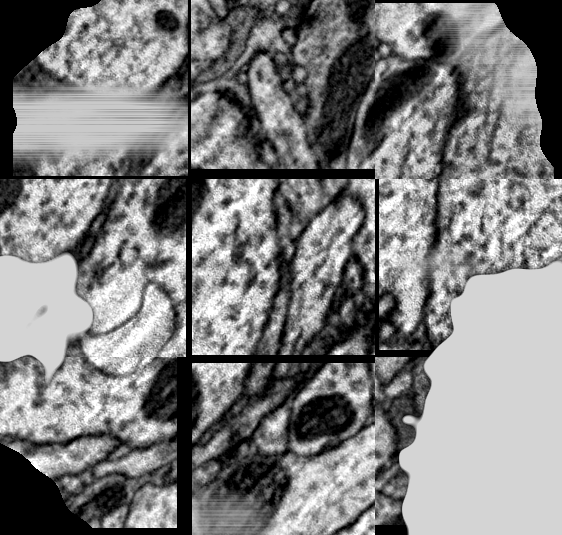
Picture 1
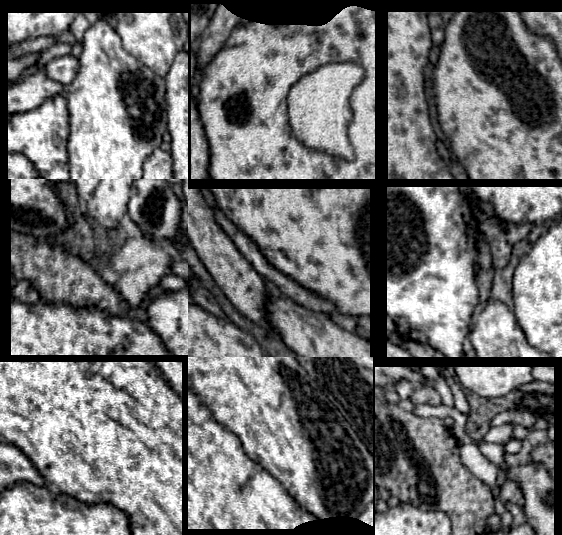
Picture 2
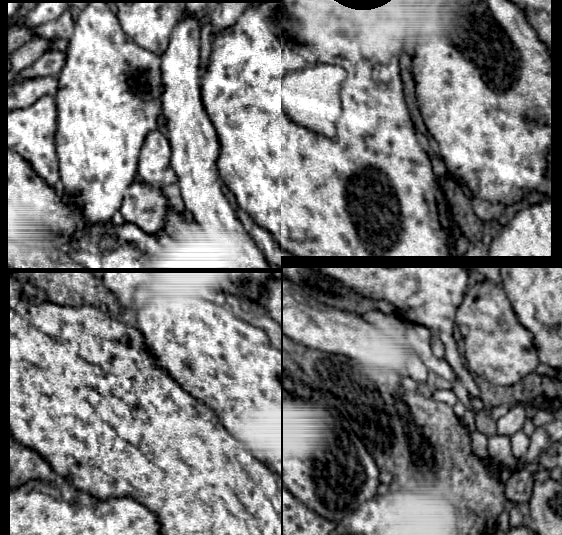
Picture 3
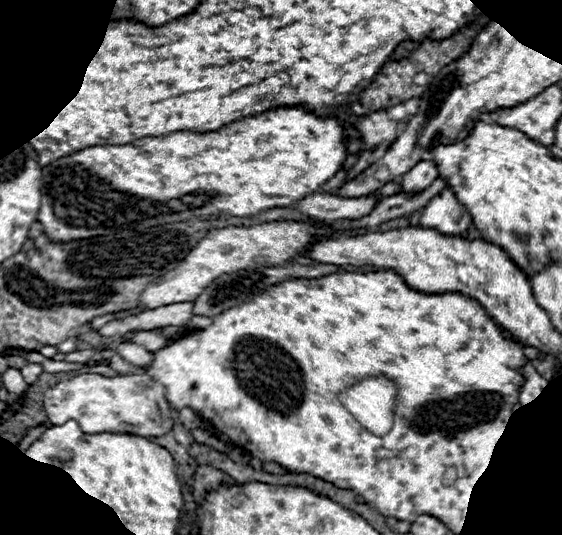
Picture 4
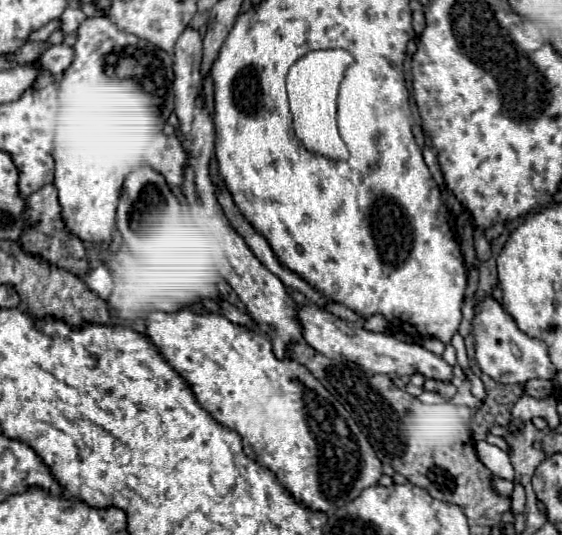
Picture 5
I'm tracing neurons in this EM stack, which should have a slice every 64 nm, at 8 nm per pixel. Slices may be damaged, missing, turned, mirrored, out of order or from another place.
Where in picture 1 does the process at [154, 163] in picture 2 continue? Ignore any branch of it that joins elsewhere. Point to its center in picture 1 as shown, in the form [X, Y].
[271, 435]

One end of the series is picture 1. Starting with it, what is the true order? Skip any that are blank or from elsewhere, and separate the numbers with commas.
1, 5, 2, 3, 4

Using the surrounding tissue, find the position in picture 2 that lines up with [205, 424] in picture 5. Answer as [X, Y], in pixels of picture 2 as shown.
[206, 418]

